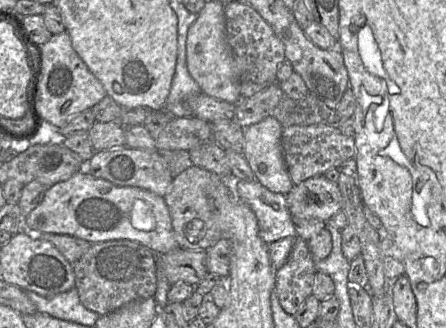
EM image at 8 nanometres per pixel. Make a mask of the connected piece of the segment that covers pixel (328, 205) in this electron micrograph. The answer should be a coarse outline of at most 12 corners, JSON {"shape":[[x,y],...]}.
{"shape":[[323,175],[293,185],[290,214],[324,222],[342,210],[338,185]]}

